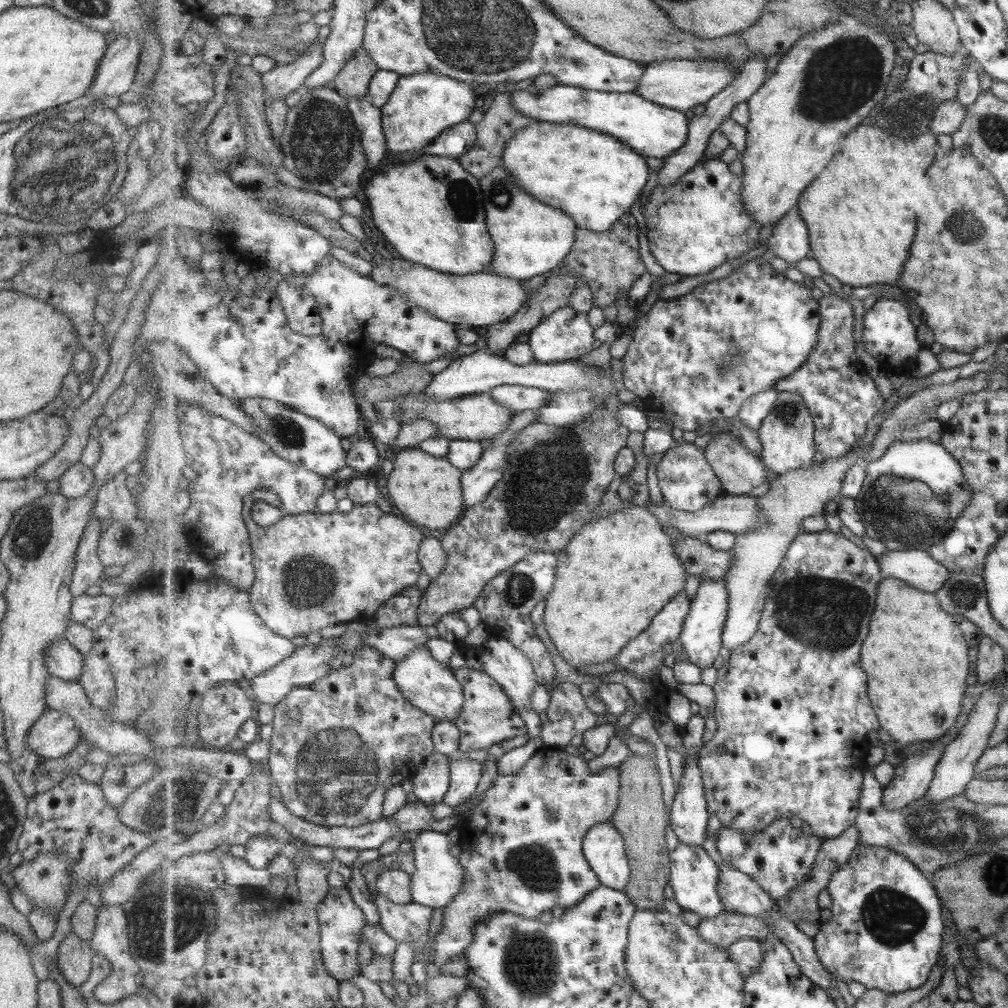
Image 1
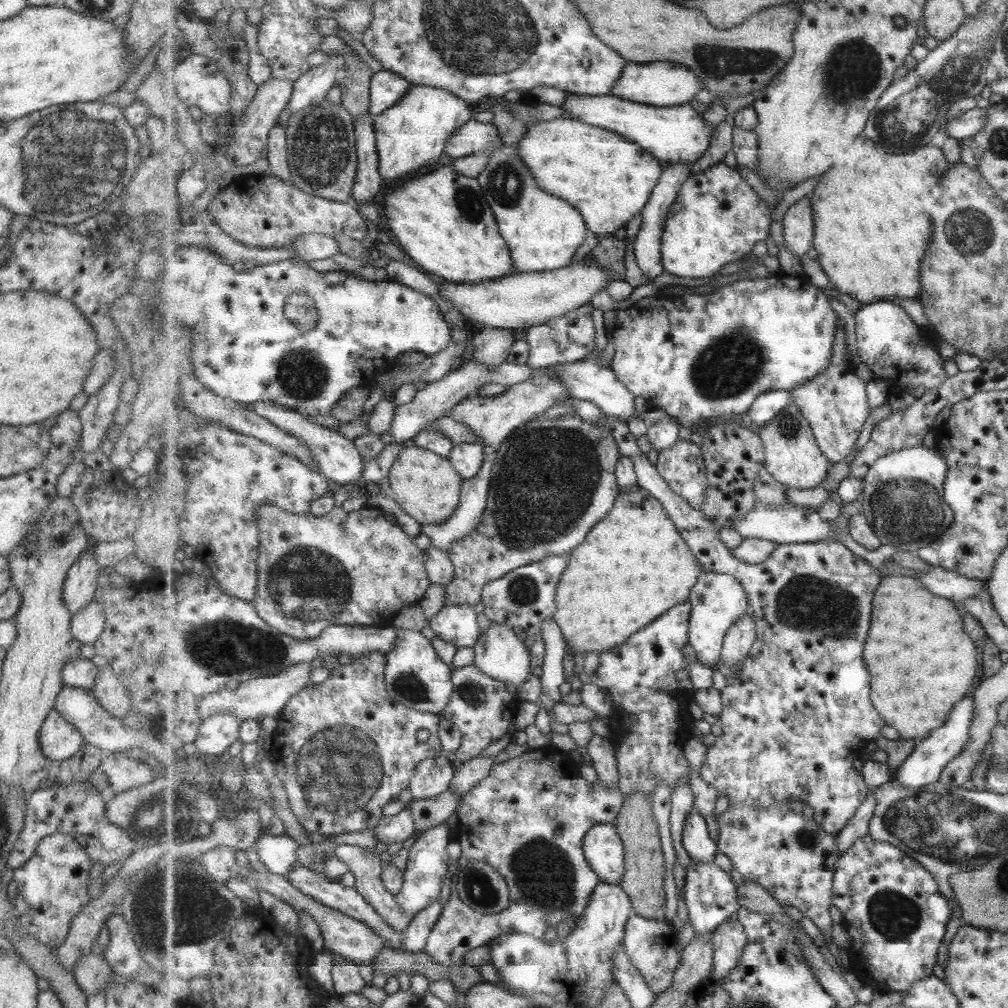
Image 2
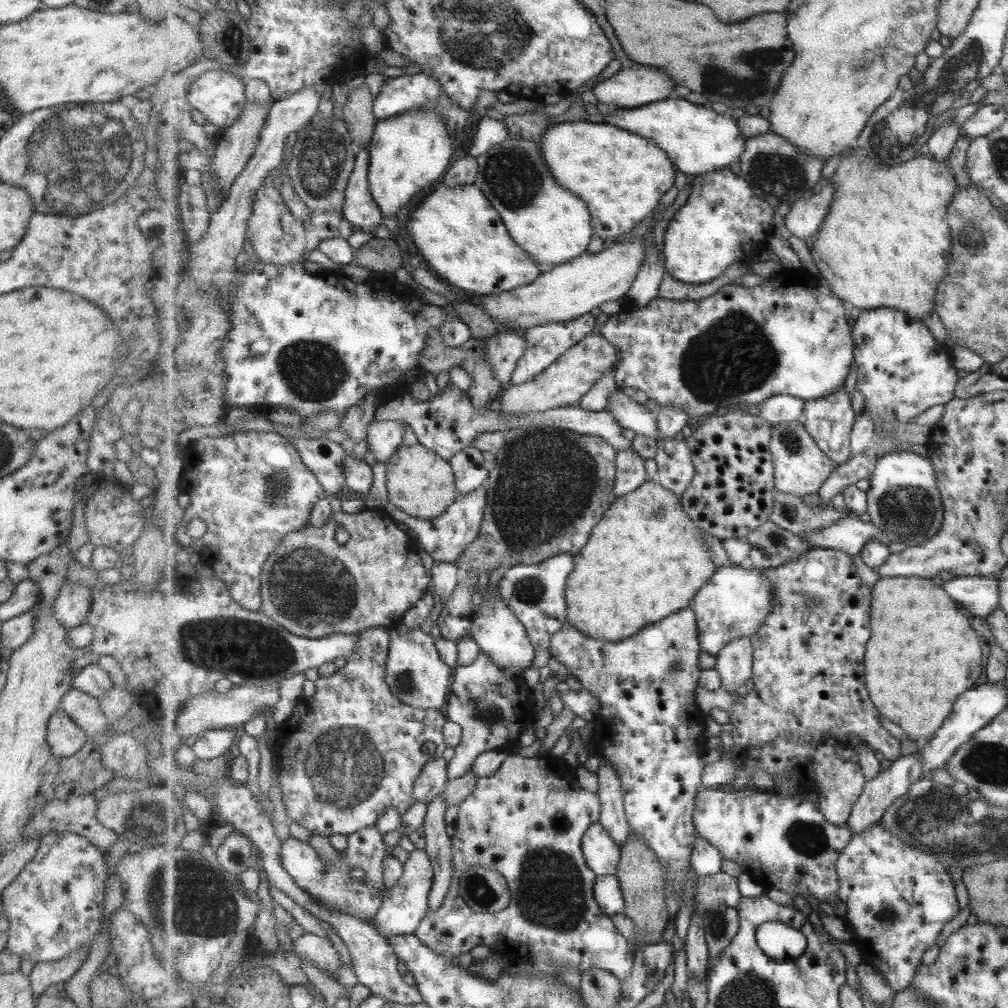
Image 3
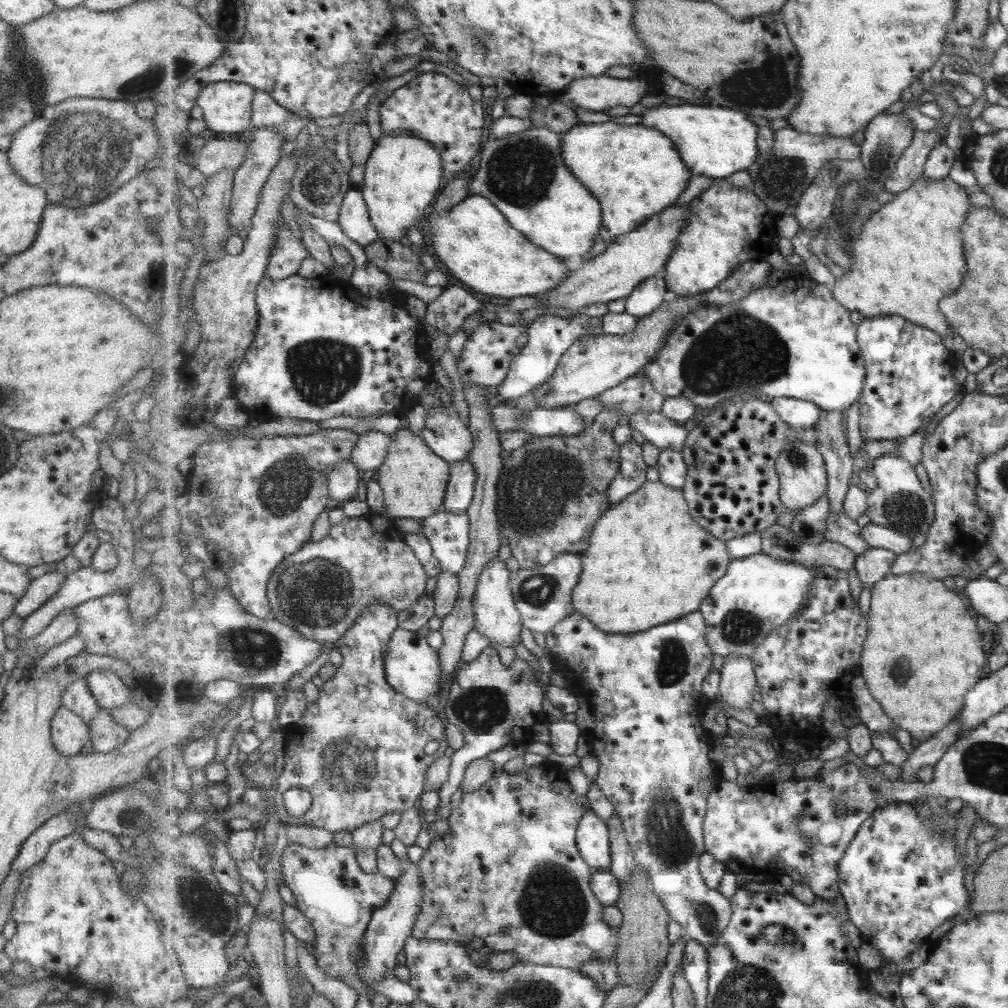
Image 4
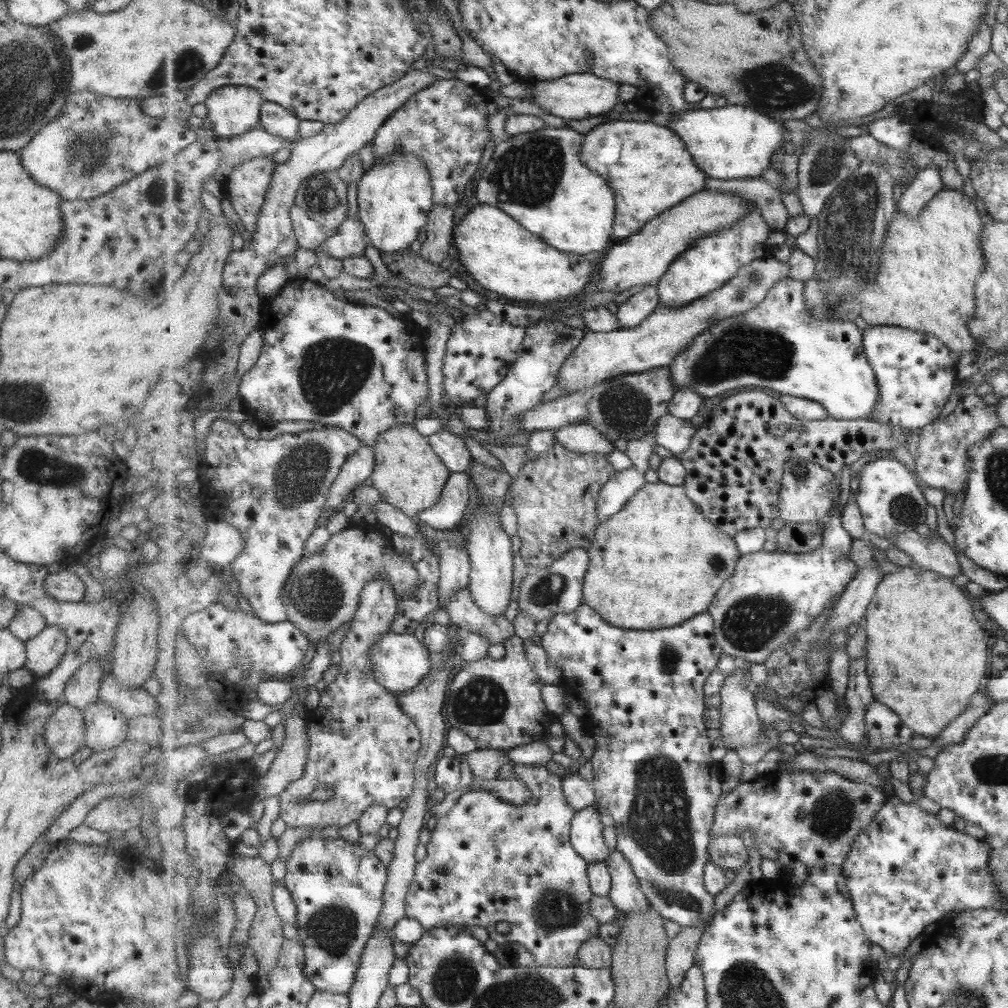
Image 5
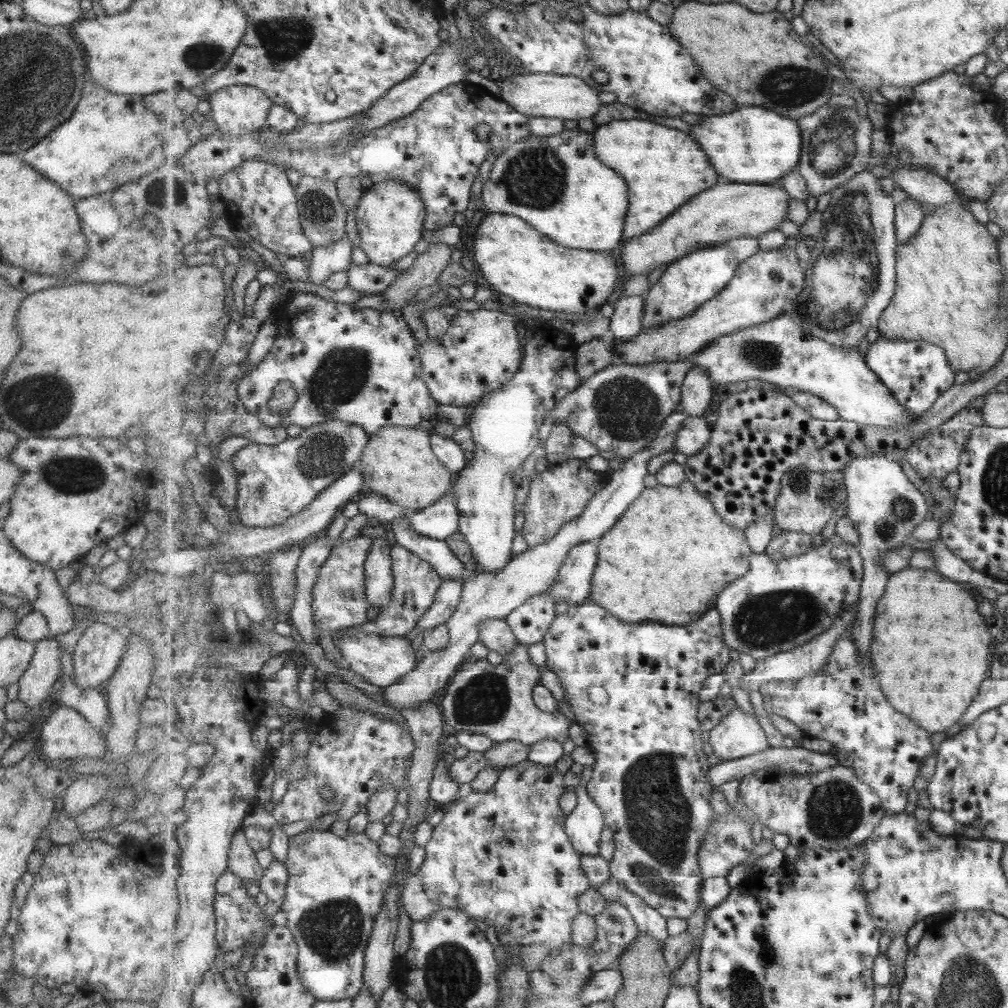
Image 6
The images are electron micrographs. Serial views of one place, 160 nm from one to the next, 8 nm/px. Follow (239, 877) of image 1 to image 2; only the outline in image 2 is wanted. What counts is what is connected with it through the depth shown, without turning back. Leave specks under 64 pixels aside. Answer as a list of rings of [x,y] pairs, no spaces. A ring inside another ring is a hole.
[[[255,870],[250,874],[250,878],[254,878],[258,890],[266,890],[294,906],[299,914],[305,913],[313,917],[323,935],[325,950],[340,954],[351,963],[358,965],[370,964],[373,966],[376,956],[386,947],[385,938],[380,937],[377,931],[373,931],[365,924],[342,914],[339,910],[325,906],[314,898],[303,894],[301,890],[290,883],[287,876],[273,874],[269,871],[257,872]]]

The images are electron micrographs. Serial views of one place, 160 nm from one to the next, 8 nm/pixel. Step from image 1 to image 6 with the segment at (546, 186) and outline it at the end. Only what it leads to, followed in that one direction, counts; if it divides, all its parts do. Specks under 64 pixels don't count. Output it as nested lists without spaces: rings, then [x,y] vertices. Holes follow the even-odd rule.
[[[639,119],[635,120],[635,126],[631,121],[625,121],[621,126],[623,128],[613,130],[611,126],[605,124],[596,127],[593,133],[596,139],[597,158],[607,166],[613,166],[613,170],[617,170],[629,182],[631,188],[629,202],[633,206],[629,210],[629,218],[624,226],[624,236],[628,241],[655,229],[659,222],[668,219],[675,210],[679,210],[679,206],[687,204],[695,194],[701,194],[703,190],[715,186],[719,176],[711,166],[707,154],[689,134],[661,124],[653,124],[645,128],[645,124]],[[651,134],[653,134],[653,148],[651,148]],[[633,152],[635,154],[647,152],[649,156],[639,158],[633,156]]]

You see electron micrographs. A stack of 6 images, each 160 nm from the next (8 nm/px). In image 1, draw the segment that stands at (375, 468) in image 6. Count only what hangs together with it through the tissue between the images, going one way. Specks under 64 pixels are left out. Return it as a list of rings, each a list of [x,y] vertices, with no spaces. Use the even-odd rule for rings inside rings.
[[[420,448],[405,449],[397,452],[393,470],[385,483],[391,503],[400,510],[404,518],[431,530],[449,529],[457,516],[464,512],[463,473],[446,457],[437,458]]]

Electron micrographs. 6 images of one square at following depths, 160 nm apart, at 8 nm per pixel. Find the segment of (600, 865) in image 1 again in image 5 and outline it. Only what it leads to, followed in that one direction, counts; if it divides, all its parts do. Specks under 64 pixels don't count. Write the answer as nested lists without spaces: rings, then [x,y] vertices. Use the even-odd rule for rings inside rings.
[[[597,807],[576,812],[572,823],[572,844],[575,851],[588,863],[609,859],[608,843],[604,837],[604,823]]]

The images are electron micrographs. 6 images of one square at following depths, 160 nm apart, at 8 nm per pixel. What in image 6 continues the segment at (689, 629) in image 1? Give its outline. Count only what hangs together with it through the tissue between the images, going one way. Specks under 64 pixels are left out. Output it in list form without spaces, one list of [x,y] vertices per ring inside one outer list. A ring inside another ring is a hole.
[[[837,534],[808,553],[791,558],[773,559],[767,552],[753,553],[747,576],[731,583],[716,600],[725,642],[734,654],[743,652],[757,661],[793,650],[833,628],[836,618],[859,602],[864,577],[864,558],[860,548]]]

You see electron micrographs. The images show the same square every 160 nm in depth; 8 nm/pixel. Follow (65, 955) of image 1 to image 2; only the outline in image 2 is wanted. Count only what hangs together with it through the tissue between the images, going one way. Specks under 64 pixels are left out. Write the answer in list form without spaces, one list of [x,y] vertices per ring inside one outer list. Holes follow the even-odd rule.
[[[89,951],[76,958],[71,973],[74,981],[88,996],[104,989],[104,986],[108,985],[108,976],[113,972],[104,957]]]

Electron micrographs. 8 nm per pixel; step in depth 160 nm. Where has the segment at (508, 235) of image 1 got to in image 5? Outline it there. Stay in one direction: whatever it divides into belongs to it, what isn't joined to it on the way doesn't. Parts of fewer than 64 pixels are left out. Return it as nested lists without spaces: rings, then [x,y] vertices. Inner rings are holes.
[[[567,126],[545,127],[510,136],[495,146],[476,184],[481,204],[497,206],[557,250],[571,254],[599,252],[614,243],[615,194],[609,183],[580,158],[584,135]]]

